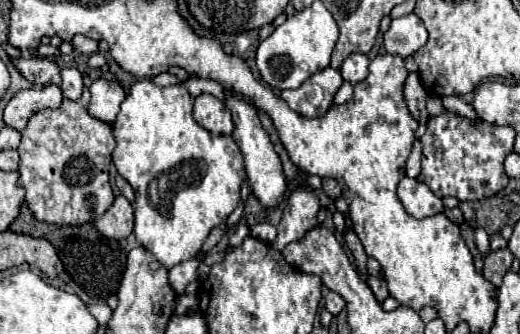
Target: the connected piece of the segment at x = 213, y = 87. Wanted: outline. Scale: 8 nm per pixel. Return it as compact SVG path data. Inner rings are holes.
M186 78L182 80L182 86L196 98L200 94L212 94L216 98L222 98L224 100L224 88L214 82L214 80L202 80L202 78Z

